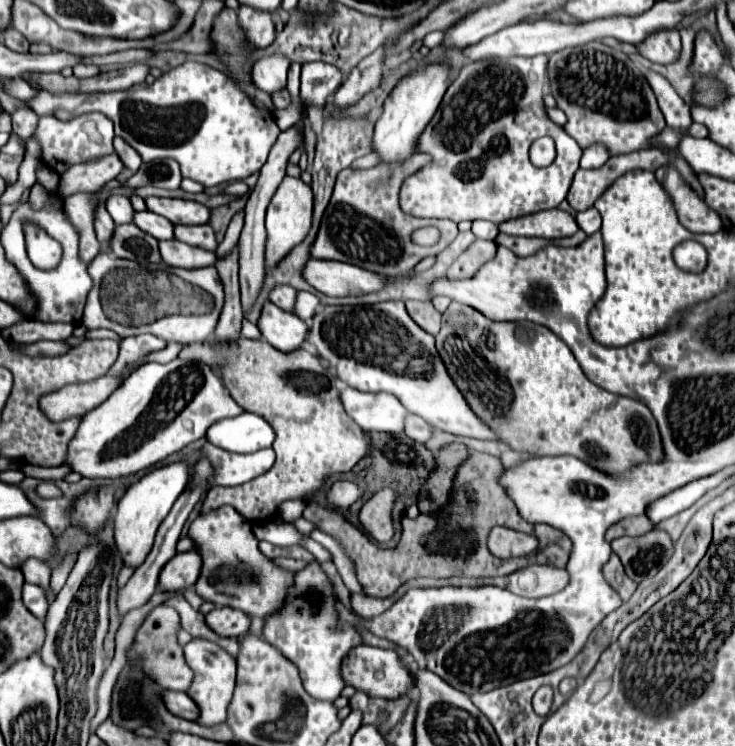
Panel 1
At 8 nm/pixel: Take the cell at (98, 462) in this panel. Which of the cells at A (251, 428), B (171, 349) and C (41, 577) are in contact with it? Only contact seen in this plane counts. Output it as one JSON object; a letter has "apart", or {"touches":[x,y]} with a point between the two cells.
{"A":{"touches":[219,420]},"B":{"touches":[159,361]},"C":"apart"}

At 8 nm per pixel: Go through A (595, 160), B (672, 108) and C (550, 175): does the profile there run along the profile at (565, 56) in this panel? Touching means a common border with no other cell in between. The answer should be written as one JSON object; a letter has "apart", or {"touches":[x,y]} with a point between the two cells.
{"A":{"touches":[600,143]},"B":{"touches":[655,96]},"C":{"touches":[572,137]}}

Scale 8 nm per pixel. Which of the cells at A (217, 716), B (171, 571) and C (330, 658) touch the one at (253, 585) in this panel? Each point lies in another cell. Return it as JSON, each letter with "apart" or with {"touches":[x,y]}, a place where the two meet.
{"A":"apart","B":{"touches":[200,566]},"C":{"touches":[285,599]}}

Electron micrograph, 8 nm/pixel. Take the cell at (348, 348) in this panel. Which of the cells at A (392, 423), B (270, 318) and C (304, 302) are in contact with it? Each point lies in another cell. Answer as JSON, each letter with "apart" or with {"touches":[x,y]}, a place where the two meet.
{"A":{"touches":[397,398]},"B":{"touches":[307,333]},"C":{"touches":[314,314]}}

